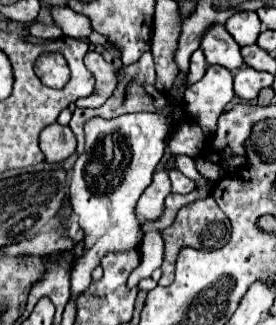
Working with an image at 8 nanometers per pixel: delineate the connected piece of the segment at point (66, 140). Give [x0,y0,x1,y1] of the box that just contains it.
[39,122,75,162]

